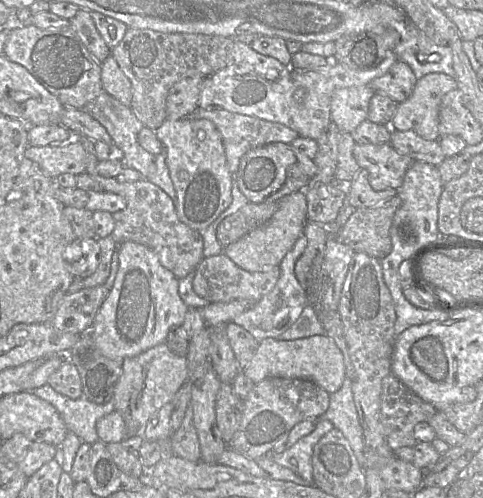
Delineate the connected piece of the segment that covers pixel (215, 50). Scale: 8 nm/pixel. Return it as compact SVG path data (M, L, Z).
M128 28L111 54L131 82L131 110L145 127L156 130L167 119L166 99L171 87L185 78L211 76L231 64L234 43L232 38L218 35Z

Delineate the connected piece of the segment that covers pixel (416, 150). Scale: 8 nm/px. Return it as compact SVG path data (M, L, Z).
M392 130L389 143L416 162L439 166L446 158L438 140L426 140L412 130Z

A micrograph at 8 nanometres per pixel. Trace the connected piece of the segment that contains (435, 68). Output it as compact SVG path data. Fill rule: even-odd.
M408 21L401 30L401 39L393 52L399 61L412 69L417 79L430 73L444 73L455 79L450 48L435 44ZM431 54L438 54L441 59L438 62L425 62Z

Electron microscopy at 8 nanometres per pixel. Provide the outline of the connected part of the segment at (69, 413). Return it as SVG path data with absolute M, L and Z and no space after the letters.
M48 383L30 391L53 405L68 431L90 445L99 440L96 431L97 421L115 410L113 398L106 404L93 403L84 396L72 399L55 391Z

